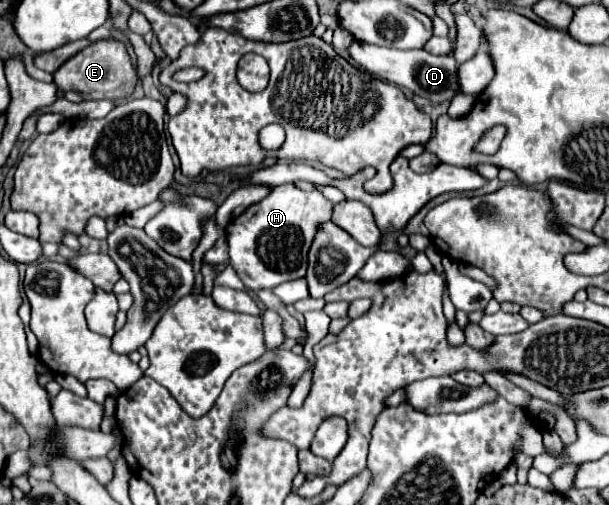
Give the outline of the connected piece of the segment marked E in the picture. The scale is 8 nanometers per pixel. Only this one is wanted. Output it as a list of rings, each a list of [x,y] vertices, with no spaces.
[[[99,39],[85,47],[85,51],[79,51],[73,55],[73,59],[67,59],[59,67],[59,71],[53,73],[53,81],[63,91],[77,91],[87,101],[97,99],[125,99],[133,93],[137,75],[131,65],[127,47],[117,39]]]

